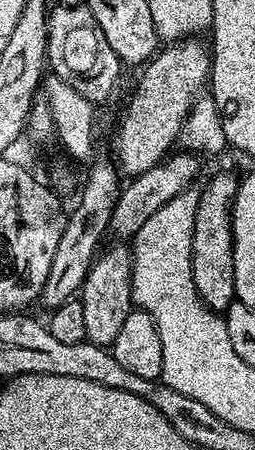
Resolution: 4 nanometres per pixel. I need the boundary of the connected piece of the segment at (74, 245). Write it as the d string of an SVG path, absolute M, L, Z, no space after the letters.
M97 163L90 169L89 180L85 183L85 192L82 193L77 208L68 212L63 237L59 237L59 246L55 249L55 257L51 261L51 273L47 273L47 281L39 296L39 303L42 303L45 309L63 305L80 292L89 267L102 246L101 237L105 237L109 230L112 210L115 209L118 192L122 187L116 166L108 167L105 163Z

